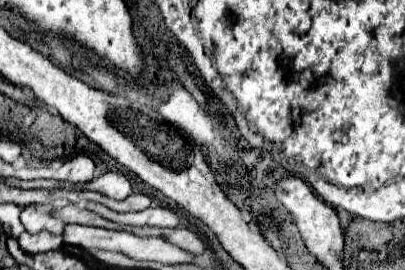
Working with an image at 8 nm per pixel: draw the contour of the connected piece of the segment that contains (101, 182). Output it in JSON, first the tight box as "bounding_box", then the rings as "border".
{"bounding_box":[78,172,132,200],"border":[[[104,172],[102,176],[94,178],[92,182],[84,182],[84,184],[78,184],[78,186],[102,192],[102,194],[114,198],[114,200],[124,200],[132,194],[130,180],[124,174],[118,174],[118,172]]]}

